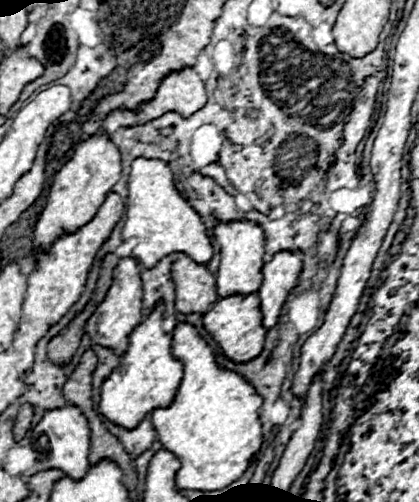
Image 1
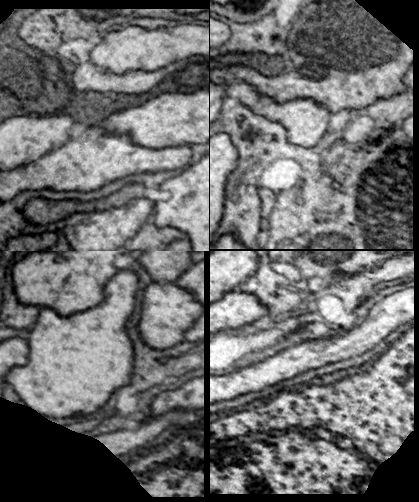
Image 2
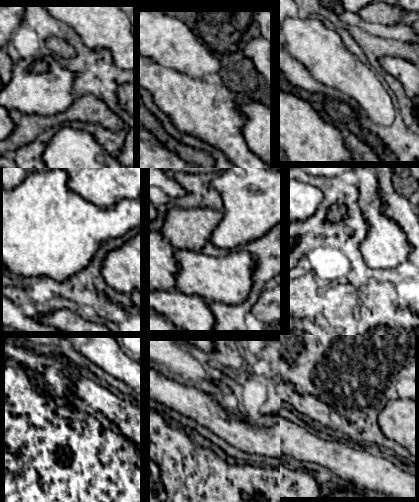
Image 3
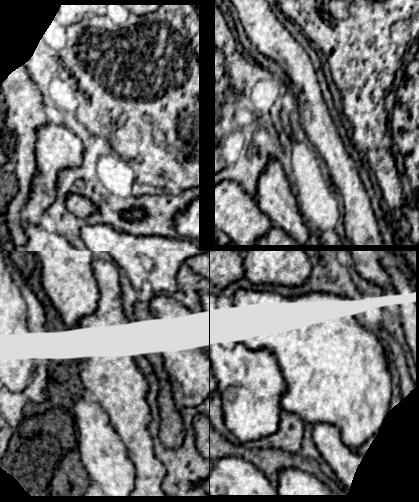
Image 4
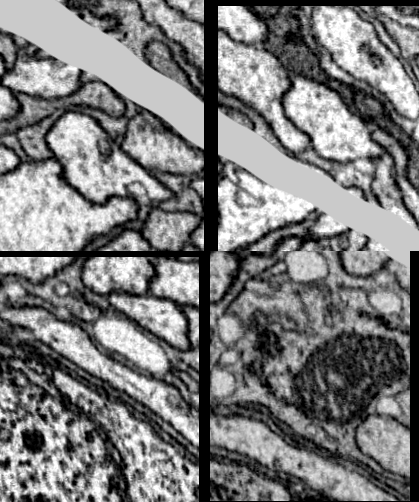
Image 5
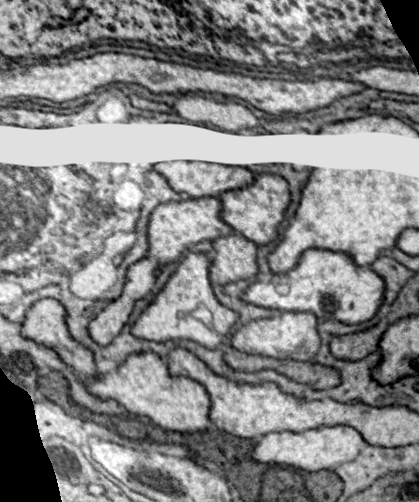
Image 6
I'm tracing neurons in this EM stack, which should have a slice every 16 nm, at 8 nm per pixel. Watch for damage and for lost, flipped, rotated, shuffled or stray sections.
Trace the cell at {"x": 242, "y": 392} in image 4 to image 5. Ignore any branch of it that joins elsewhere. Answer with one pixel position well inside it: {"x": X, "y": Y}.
{"x": 93, "y": 164}

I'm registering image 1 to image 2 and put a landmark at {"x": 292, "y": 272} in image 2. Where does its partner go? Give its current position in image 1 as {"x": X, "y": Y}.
{"x": 290, "y": 205}

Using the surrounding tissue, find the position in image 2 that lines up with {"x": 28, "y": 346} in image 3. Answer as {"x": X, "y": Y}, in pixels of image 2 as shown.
{"x": 152, "y": 446}

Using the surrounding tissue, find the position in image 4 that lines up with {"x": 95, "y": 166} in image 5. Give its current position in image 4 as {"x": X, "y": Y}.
{"x": 249, "y": 380}

